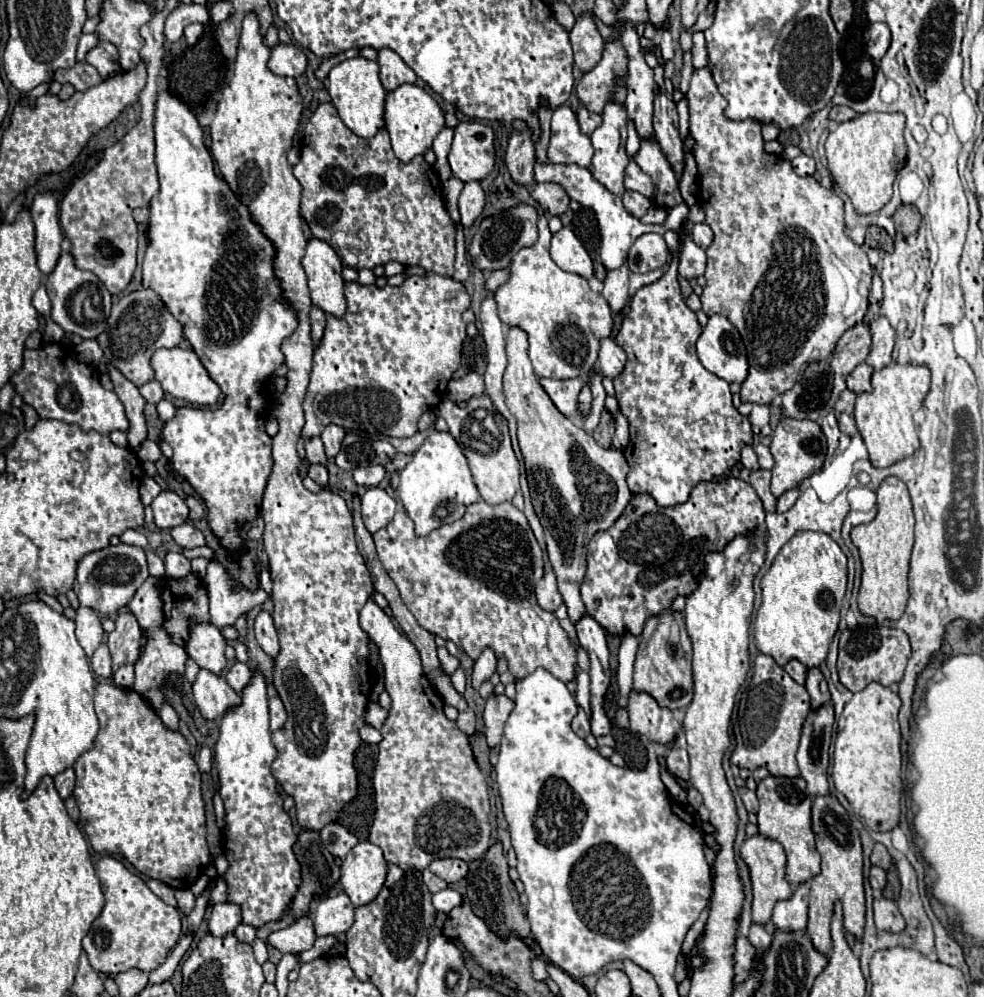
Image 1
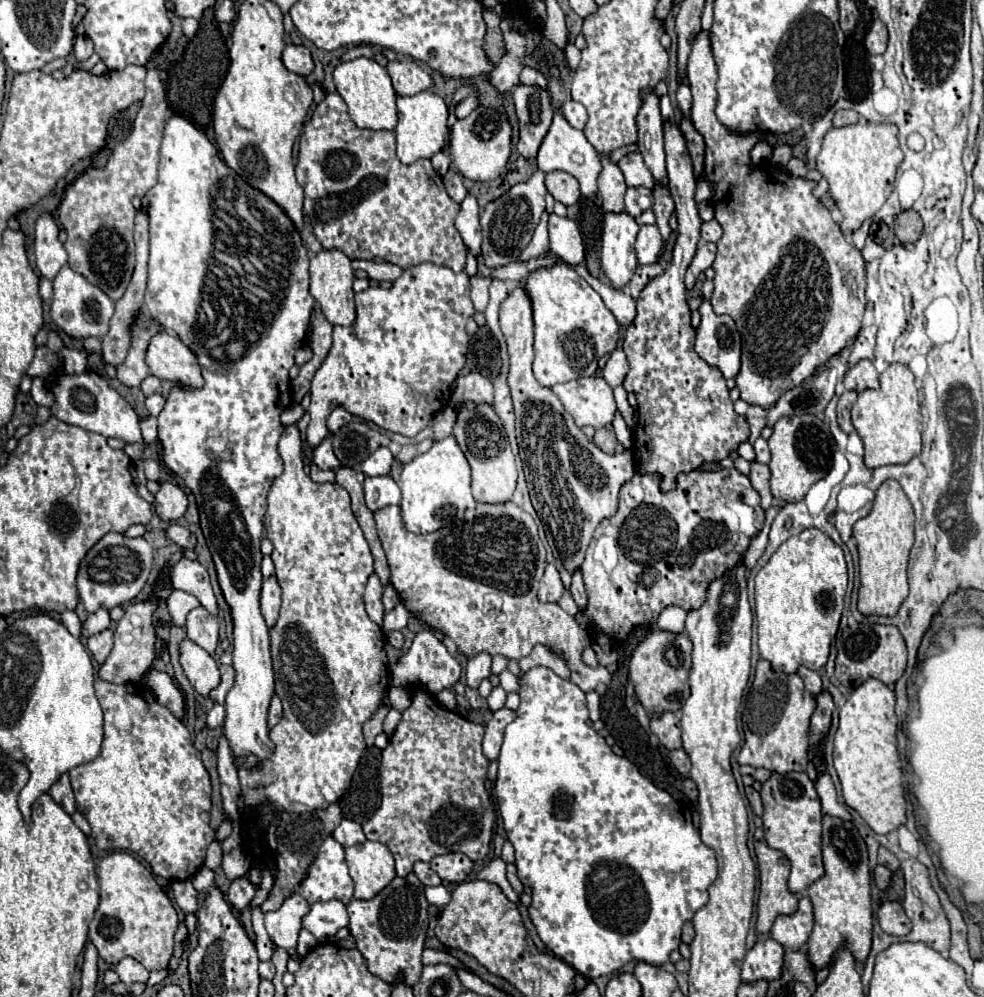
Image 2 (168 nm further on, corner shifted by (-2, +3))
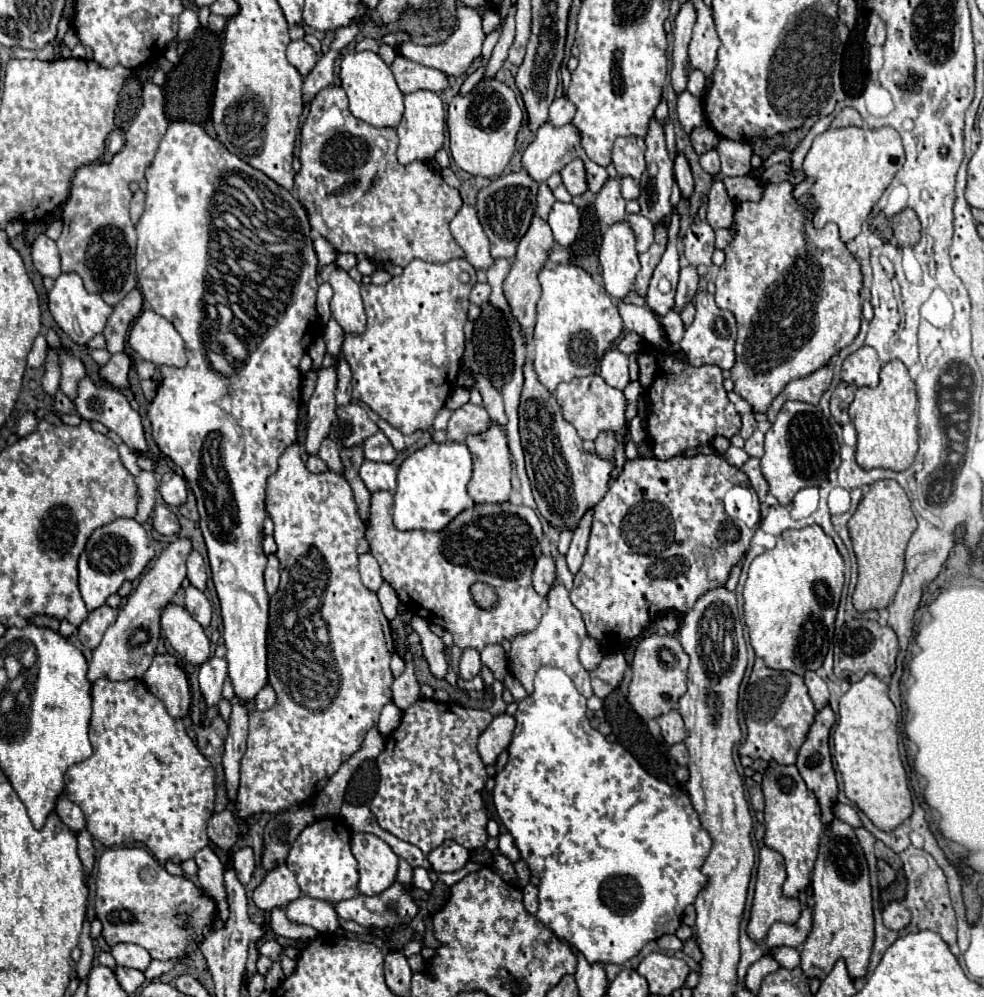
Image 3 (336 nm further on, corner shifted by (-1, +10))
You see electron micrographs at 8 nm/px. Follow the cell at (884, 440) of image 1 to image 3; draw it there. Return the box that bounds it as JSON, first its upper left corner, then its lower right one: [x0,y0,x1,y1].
[850,361,918,471]

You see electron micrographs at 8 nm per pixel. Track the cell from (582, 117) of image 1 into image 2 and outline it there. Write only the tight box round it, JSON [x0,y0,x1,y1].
[559,100,587,130]

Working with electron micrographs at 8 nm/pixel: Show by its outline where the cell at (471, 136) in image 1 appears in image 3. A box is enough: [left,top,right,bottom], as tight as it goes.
[448,79,522,177]

